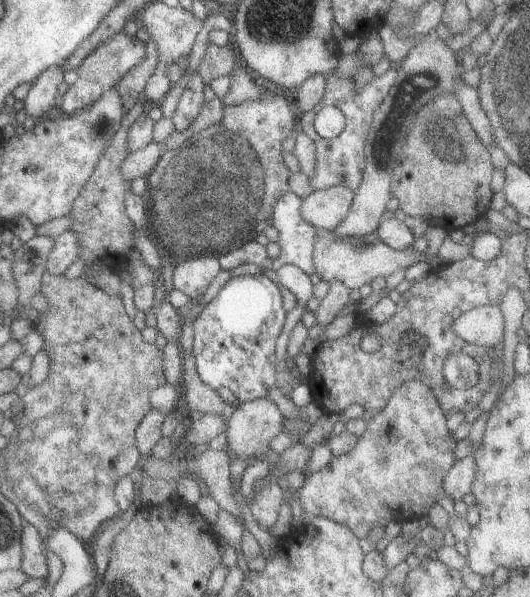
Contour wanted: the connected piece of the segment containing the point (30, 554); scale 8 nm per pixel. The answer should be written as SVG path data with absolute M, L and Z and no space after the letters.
M23 522L20 530L20 549L22 557L18 569L29 579L44 579L47 572L44 559L45 546L37 529L27 522Z

